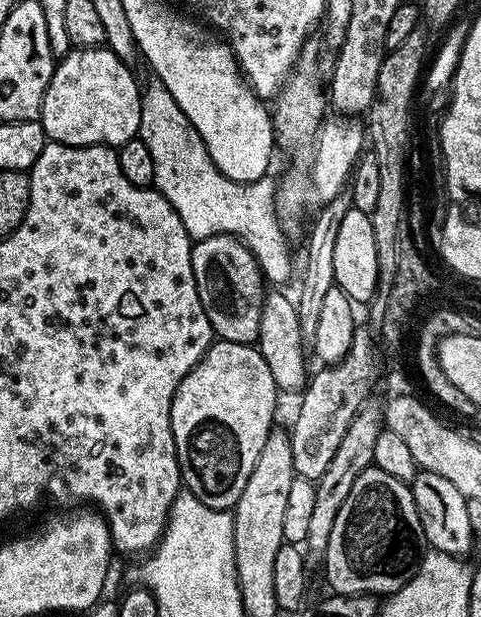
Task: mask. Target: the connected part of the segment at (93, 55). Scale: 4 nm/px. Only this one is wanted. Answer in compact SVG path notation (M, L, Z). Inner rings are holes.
M103 46L72 48L55 63L55 71L49 80L49 88L43 97L43 107L38 121L43 124L43 133L50 141L66 146L124 146L130 138L136 137L141 124L141 86L135 83L131 70L124 59Z

